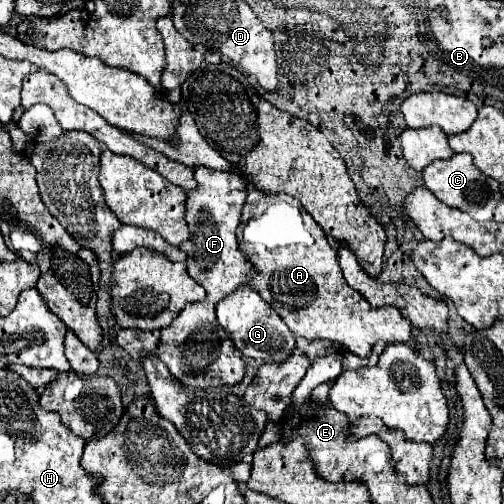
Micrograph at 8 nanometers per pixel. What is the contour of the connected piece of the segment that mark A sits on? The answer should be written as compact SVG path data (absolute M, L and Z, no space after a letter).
M301 214L301 232L297 232L297 242L273 242L273 256L271 256L271 242L263 254L249 250L251 246L243 242L239 230L239 246L247 254L249 262L255 264L259 274L249 280L249 286L259 292L259 296L273 304L277 314L283 322L293 330L295 336L303 336L307 340L329 340L339 344L343 350L369 356L377 340L393 342L409 342L411 338L411 322L403 318L399 308L383 306L373 308L357 290L353 290L339 268L337 248L331 246L327 234L321 226L311 220L311 216Z

